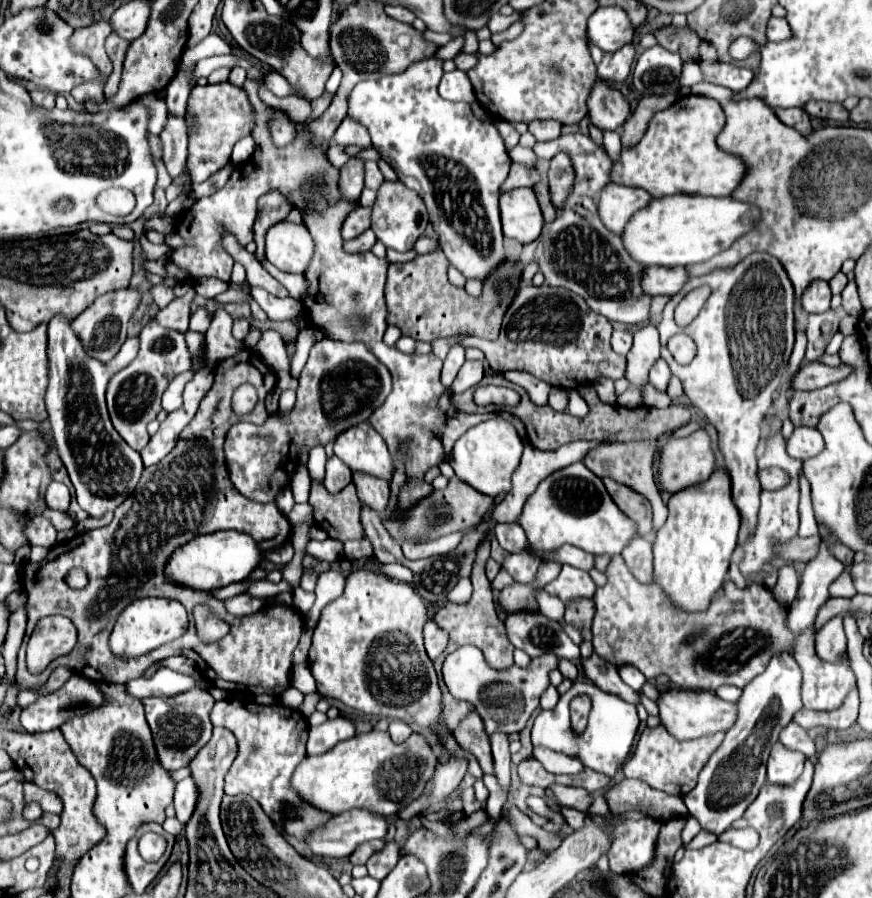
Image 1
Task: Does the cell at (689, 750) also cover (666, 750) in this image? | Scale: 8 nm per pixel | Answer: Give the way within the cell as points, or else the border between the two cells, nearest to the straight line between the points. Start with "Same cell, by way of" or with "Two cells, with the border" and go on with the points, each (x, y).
Same cell, by way of (672, 757)

